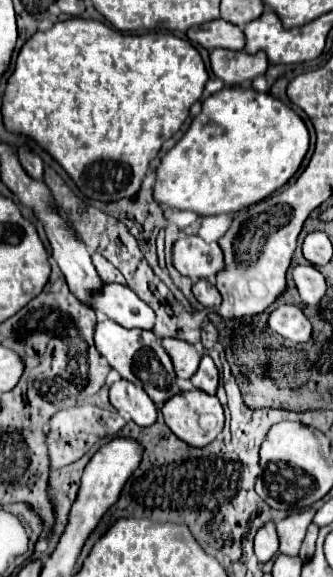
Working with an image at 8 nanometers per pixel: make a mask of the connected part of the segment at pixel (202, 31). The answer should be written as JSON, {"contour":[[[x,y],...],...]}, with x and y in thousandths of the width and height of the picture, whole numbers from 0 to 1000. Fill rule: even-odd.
{"contour":[[[667,31],[619,38],[607,45],[571,49],[565,66],[577,73],[607,76],[619,87],[643,83],[679,83],[679,87],[733,87],[733,55],[721,45],[703,45],[697,38],[679,38]]]}

